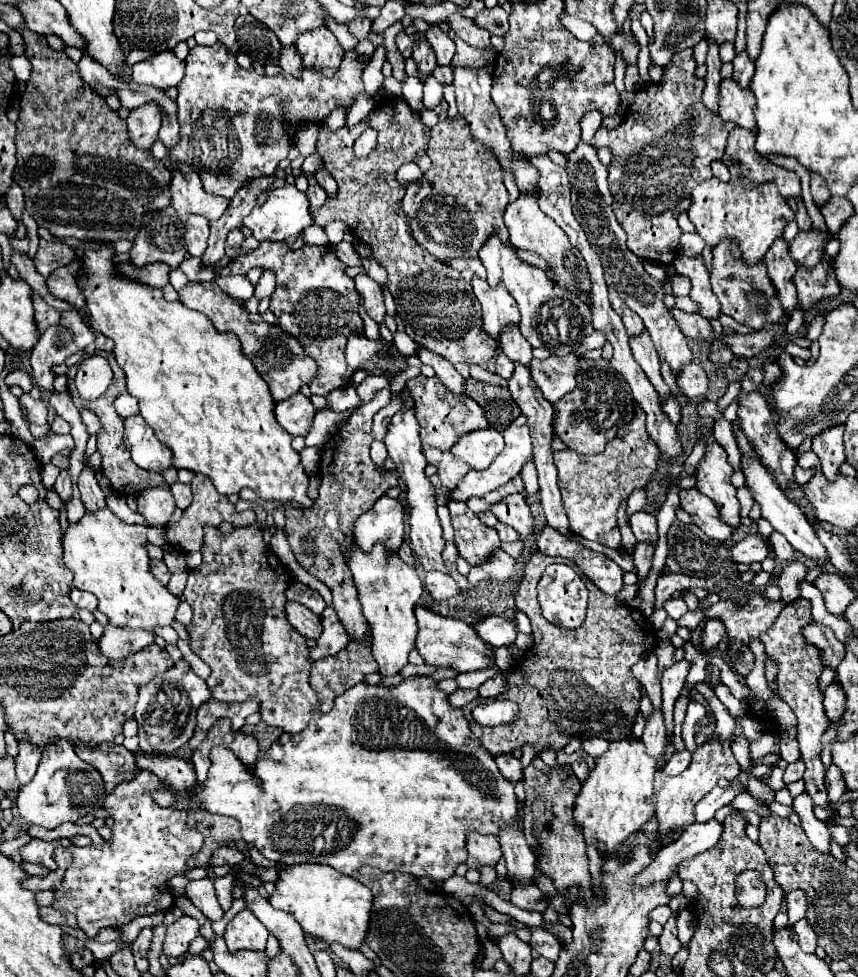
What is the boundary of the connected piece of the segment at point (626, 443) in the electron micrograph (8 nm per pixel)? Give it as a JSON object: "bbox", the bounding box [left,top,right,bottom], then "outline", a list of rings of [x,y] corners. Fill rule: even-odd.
{"bbox":[555,409,659,549],"outline":[[[639,409],[639,417],[619,429],[619,433],[607,443],[605,451],[599,455],[581,455],[573,449],[555,453],[555,467],[559,471],[559,489],[563,507],[573,533],[597,541],[605,547],[619,549],[621,533],[617,527],[617,509],[623,499],[635,489],[645,489],[657,469],[659,449],[651,441],[645,429],[645,417]]]}

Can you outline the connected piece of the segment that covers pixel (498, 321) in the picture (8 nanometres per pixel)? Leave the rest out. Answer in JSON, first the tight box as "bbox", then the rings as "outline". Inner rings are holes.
{"bbox":[471,275,519,341],"outline":[[[477,275],[471,281],[473,291],[479,299],[479,303],[483,305],[483,329],[495,339],[499,341],[501,331],[509,325],[509,323],[517,323],[519,321],[519,309],[515,299],[511,297],[511,293],[505,289],[503,283],[499,283],[497,287],[491,287],[487,281],[479,279]]]}

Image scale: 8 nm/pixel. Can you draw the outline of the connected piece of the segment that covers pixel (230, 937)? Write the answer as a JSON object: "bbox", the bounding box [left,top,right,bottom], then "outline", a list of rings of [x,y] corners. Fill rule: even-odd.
{"bbox":[225,911,269,953],"outline":[[[249,911],[237,913],[225,929],[225,941],[231,953],[235,951],[263,951],[267,945],[269,931],[265,925]]]}

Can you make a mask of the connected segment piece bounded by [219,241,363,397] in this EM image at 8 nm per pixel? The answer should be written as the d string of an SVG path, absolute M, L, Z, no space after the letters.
M263 241L257 251L251 251L249 255L239 255L235 257L225 269L221 269L219 275L247 275L251 267L261 267L261 269L271 269L277 275L277 289L271 295L271 311L277 317L277 325L297 337L297 341L307 349L307 355L313 357L319 365L319 373L315 381L311 383L311 393L327 397L333 389L347 387L351 383L353 369L345 361L345 343L347 343L347 333L351 329L363 329L363 321L359 317L359 301L357 301L357 289L355 281L347 277L345 265L337 259L333 253L333 247L301 247L291 251L283 241Z

